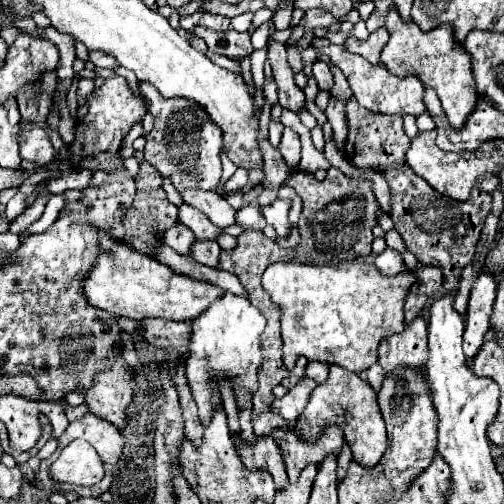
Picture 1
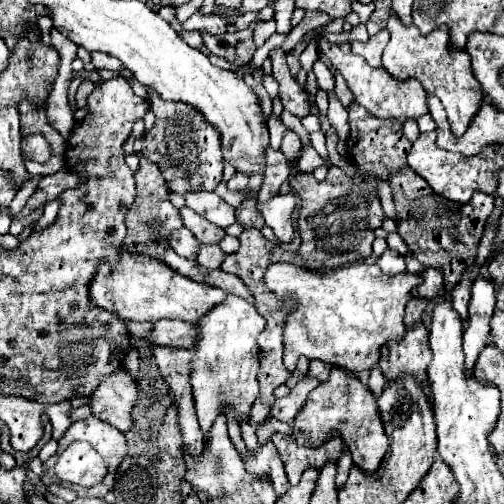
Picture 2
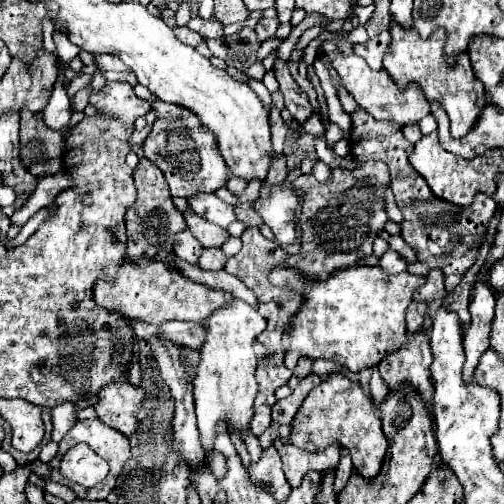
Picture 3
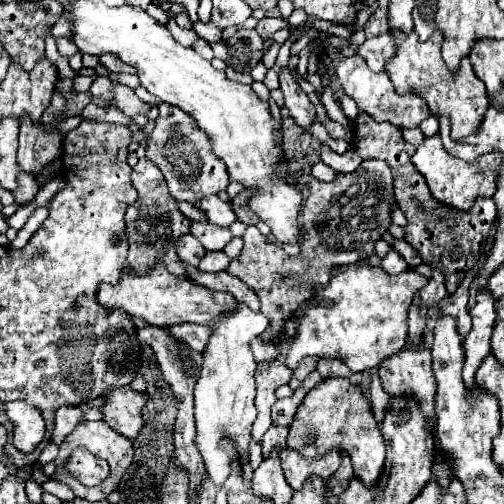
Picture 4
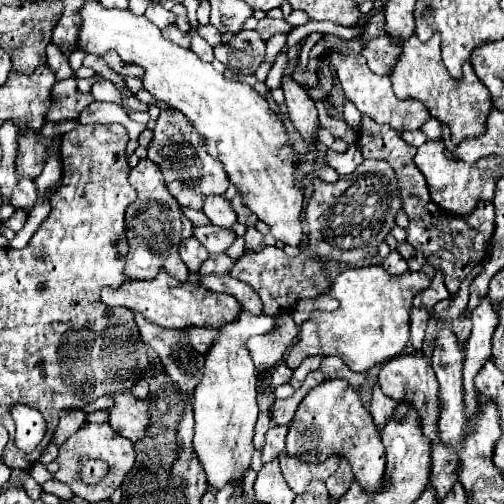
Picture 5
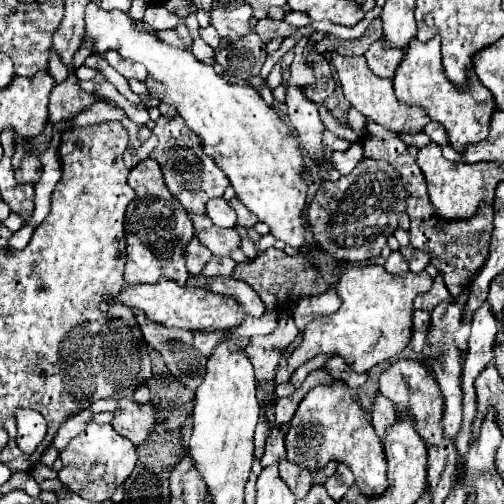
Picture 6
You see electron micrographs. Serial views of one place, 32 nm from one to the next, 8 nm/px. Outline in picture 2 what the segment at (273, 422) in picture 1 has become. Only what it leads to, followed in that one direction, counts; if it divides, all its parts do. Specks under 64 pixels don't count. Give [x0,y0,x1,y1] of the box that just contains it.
[256,415,292,444]

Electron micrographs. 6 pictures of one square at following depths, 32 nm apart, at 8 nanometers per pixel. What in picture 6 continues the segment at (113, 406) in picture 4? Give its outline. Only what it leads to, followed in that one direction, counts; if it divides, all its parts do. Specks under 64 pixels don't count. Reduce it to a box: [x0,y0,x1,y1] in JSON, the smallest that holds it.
[114,398,156,448]

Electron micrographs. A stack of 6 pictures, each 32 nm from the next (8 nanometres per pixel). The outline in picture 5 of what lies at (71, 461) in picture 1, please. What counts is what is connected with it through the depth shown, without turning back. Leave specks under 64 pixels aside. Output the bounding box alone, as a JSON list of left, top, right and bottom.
[82,460,108,484]

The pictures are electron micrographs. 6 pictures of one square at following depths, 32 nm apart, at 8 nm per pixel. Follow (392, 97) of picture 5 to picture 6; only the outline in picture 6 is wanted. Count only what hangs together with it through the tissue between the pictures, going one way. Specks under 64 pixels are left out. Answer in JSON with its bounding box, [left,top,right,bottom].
[336,54,430,134]

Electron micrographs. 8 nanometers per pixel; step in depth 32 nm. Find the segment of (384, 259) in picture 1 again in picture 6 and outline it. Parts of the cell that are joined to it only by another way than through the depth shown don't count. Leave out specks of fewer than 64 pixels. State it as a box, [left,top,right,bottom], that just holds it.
[384,252,408,274]

